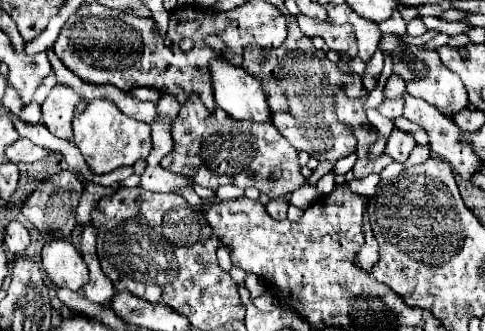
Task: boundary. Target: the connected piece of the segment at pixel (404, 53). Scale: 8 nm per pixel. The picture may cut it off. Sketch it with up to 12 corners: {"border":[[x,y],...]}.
{"border":[[382,34],[378,48],[406,92],[444,114],[468,106],[462,80],[434,50]]}

